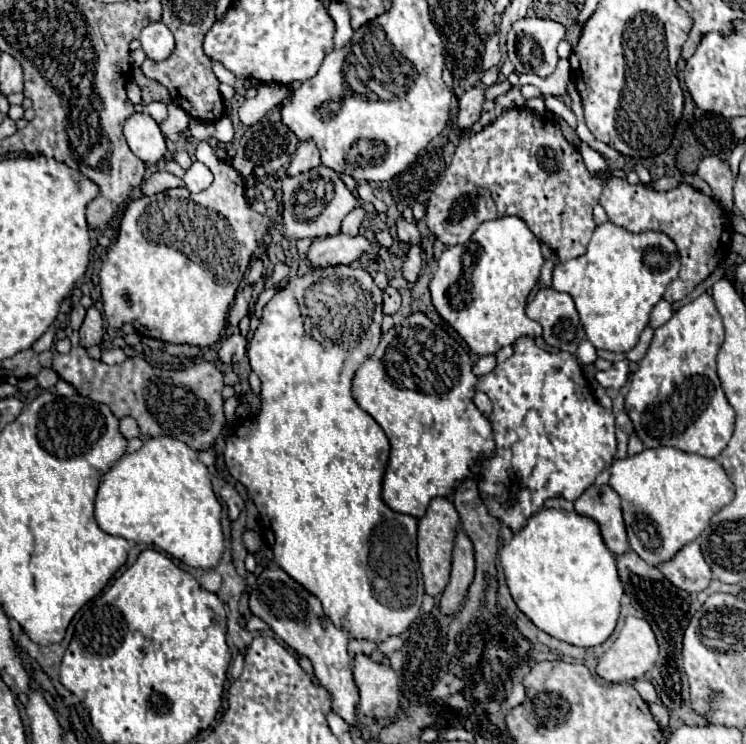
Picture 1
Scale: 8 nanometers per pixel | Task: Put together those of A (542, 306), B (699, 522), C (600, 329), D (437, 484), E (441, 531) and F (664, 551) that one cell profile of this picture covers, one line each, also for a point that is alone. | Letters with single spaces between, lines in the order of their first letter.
A
B F
C
D
E

